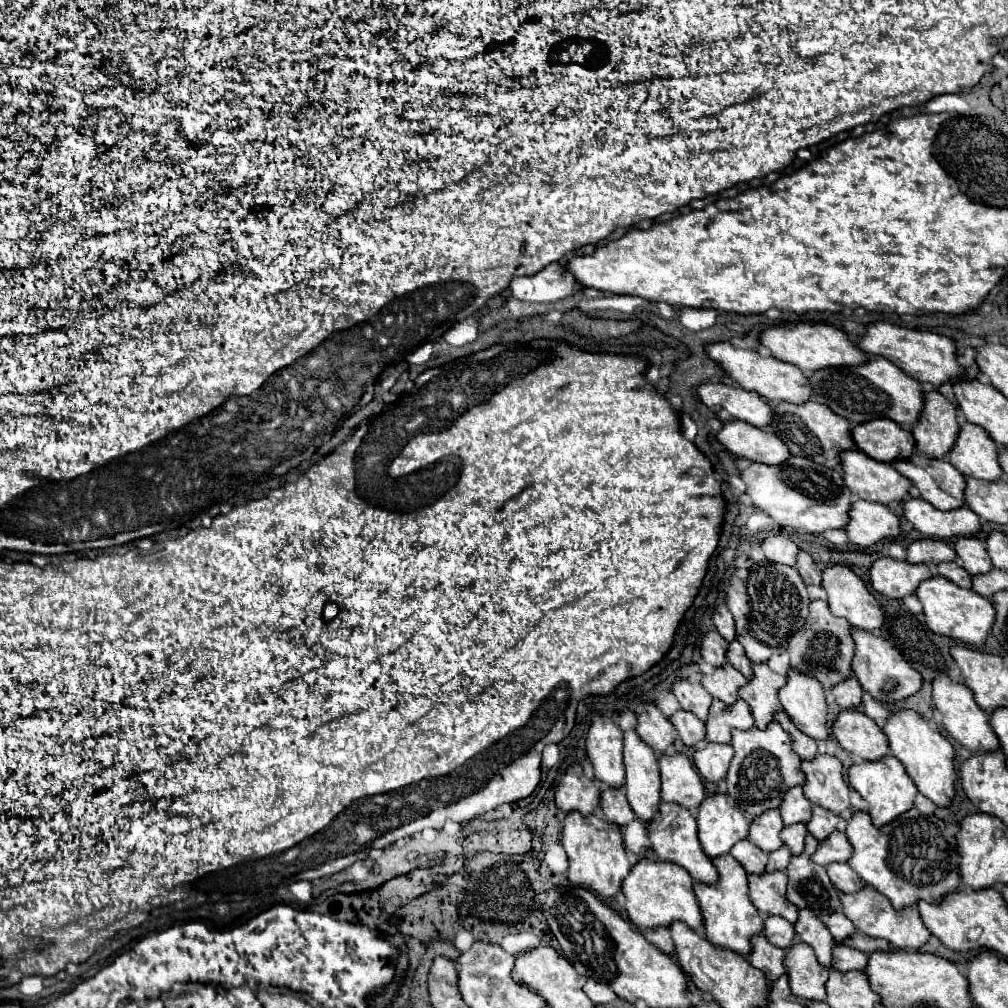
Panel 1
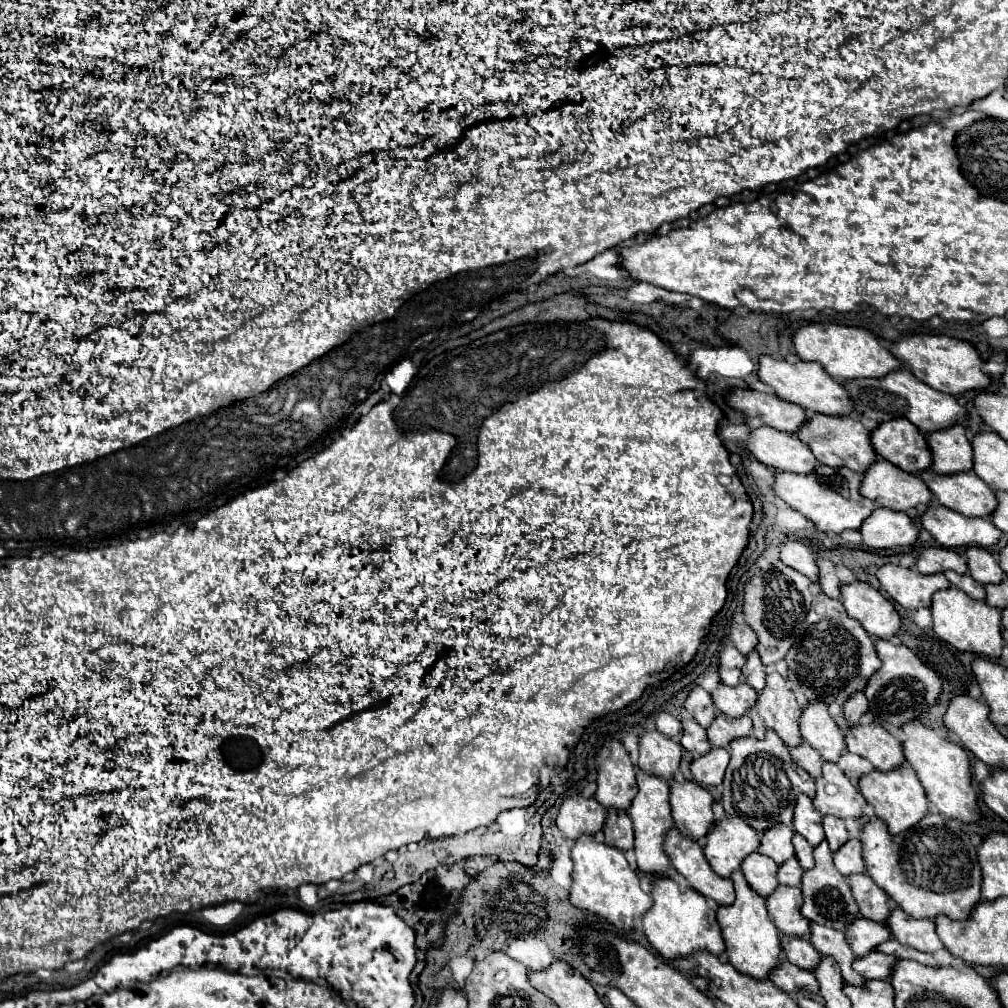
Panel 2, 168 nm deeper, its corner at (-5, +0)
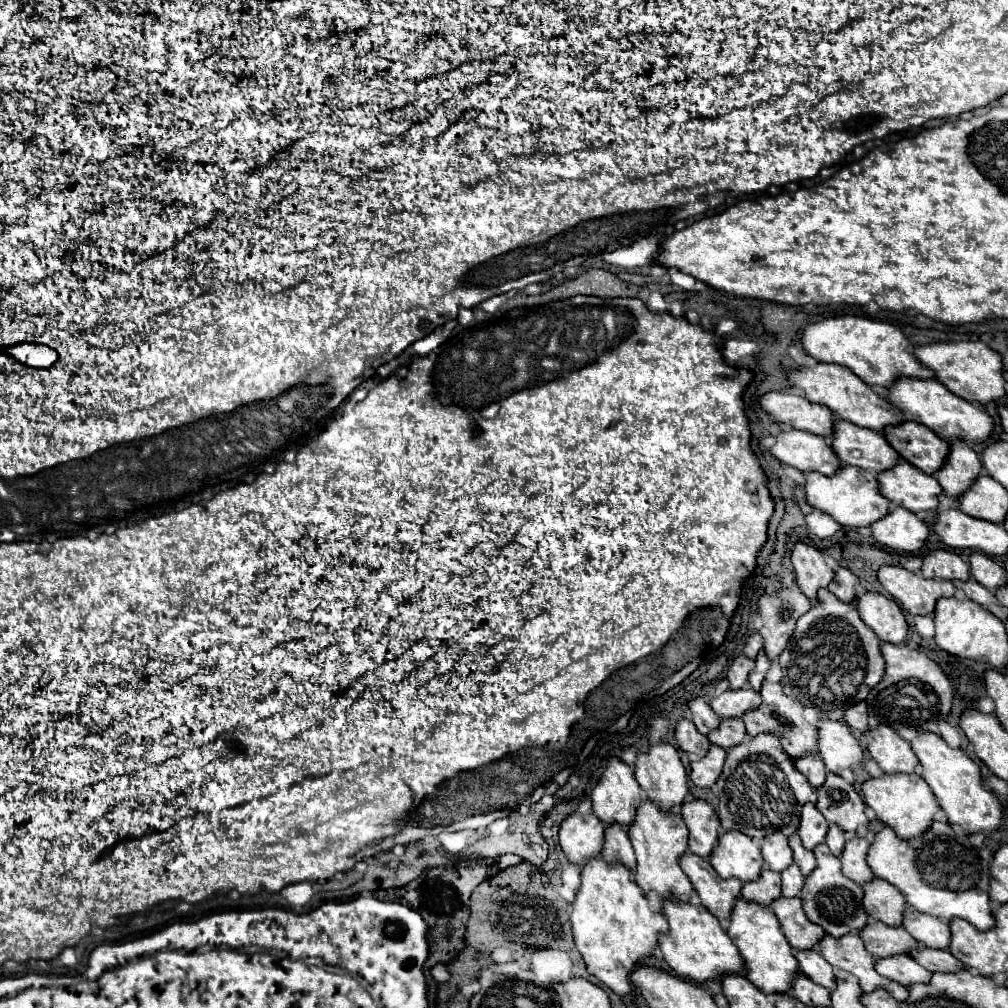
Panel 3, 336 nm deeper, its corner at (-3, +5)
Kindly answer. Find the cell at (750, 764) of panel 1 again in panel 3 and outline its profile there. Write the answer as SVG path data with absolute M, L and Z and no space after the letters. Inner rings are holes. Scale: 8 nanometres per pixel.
M769 734L749 738L737 748L727 750L725 768L717 780L717 796L721 828L725 832L743 832L749 838L765 838L773 832L783 832L785 836L795 834L803 804L817 802L817 794L807 778L783 752L777 736Z

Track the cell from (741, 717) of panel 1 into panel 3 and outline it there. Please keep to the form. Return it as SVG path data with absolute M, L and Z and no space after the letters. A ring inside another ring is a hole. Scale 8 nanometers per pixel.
M727 718L727 720L721 720L721 726L713 732L709 732L709 742L711 744L717 744L721 748L733 748L737 744L741 744L745 740L745 724L743 720L733 720L733 718Z

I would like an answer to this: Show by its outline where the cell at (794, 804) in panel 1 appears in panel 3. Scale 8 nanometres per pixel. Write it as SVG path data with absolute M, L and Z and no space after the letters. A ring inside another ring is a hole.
M805 804L801 810L801 824L797 830L801 844L809 850L813 850L817 844L823 844L827 828L827 820L821 816L821 812L817 812L815 804Z

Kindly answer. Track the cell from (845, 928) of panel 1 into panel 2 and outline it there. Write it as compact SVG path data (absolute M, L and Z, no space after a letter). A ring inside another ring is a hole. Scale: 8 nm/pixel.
M859 917L851 925L847 925L845 939L847 939L847 945L851 947L851 951L857 957L861 957L861 955L873 951L875 945L891 939L891 933L885 925L865 919L865 917Z

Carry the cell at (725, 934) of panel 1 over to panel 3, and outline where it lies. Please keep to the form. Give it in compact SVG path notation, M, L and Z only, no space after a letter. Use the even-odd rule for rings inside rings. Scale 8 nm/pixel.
M739 898L731 914L729 938L745 958L745 976L749 982L765 994L785 994L791 990L793 980L799 974L799 962L771 908L757 908L757 904L745 904L745 900Z

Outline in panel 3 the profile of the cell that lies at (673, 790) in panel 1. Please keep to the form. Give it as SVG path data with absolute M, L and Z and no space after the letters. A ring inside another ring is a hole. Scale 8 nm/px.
M689 798L681 806L681 816L689 828L689 852L709 858L719 840L719 818L715 810L703 800Z

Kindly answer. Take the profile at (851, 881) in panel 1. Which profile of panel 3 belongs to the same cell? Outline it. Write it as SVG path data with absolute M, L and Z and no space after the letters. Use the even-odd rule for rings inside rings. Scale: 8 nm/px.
M873 878L865 888L865 910L873 920L879 920L887 926L901 926L905 914L905 896L881 878Z

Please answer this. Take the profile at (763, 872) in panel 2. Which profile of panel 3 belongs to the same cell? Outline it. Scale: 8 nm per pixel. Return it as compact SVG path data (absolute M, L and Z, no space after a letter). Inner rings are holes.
M765 870L761 874L761 880L749 884L743 884L743 892L741 896L747 902L755 902L759 906L769 906L773 900L777 900L781 896L781 876L777 872Z

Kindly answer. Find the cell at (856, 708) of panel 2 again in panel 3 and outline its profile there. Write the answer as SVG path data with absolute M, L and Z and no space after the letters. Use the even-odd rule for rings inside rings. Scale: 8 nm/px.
M863 702L863 704L851 706L851 708L845 712L845 722L849 724L849 728L851 728L857 736L865 734L865 732L869 730L869 726L867 726L867 704Z

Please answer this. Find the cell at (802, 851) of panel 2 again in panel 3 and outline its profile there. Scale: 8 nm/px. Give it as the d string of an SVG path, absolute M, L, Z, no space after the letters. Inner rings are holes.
M793 834L793 836L789 838L789 846L791 846L791 850L793 850L795 864L801 868L803 876L809 876L809 874L815 870L815 856L813 856L813 852L803 848L803 844L801 844L801 840L799 840L797 834Z

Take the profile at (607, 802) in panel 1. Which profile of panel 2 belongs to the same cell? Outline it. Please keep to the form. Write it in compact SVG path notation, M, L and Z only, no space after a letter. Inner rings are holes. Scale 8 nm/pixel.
M623 809L607 811L607 821L605 821L603 833L605 833L605 841L609 845L615 845L623 851L633 847L633 841L635 841L633 823L631 823L631 817L627 815L627 811L623 811Z

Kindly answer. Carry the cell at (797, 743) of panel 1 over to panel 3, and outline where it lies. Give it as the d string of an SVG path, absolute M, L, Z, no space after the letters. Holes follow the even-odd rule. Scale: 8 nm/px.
M805 756L805 758L797 760L795 766L803 772L803 776L807 776L809 784L815 790L823 786L823 782L827 778L827 768L825 768L825 764L823 764L823 760L819 756Z

